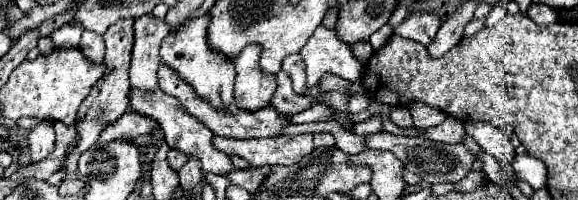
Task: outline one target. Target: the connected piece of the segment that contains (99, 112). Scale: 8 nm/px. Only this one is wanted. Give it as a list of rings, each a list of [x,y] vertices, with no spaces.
[[[119,19],[115,25],[111,25],[105,35],[105,45],[107,45],[107,53],[105,53],[105,73],[103,77],[93,85],[91,93],[87,95],[87,99],[83,101],[83,105],[79,107],[77,113],[77,127],[79,127],[79,141],[71,147],[69,157],[63,165],[63,169],[67,169],[67,173],[77,171],[77,161],[81,157],[83,151],[87,151],[91,145],[97,143],[99,133],[113,121],[117,121],[129,107],[129,63],[131,63],[131,49],[133,49],[133,19]]]

